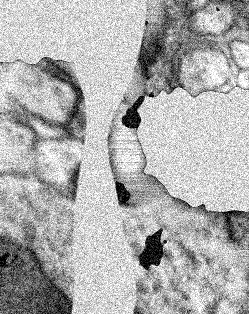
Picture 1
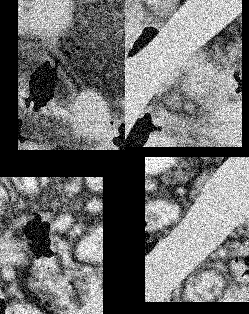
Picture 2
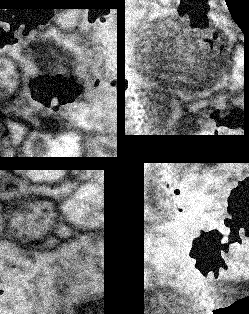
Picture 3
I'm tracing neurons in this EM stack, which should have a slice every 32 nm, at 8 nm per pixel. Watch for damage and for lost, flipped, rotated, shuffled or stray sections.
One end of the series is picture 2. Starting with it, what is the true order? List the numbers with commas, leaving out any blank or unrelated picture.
2, 3, 1

